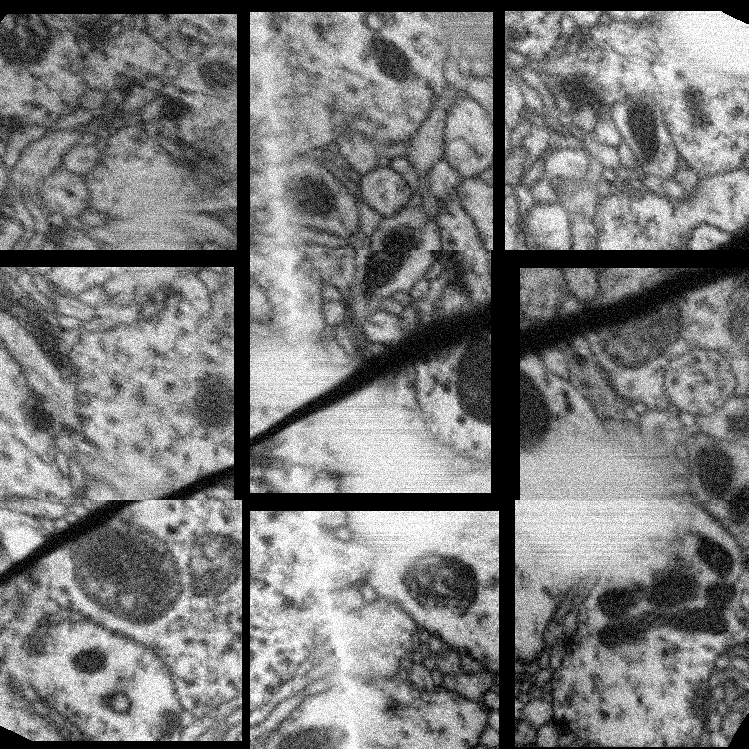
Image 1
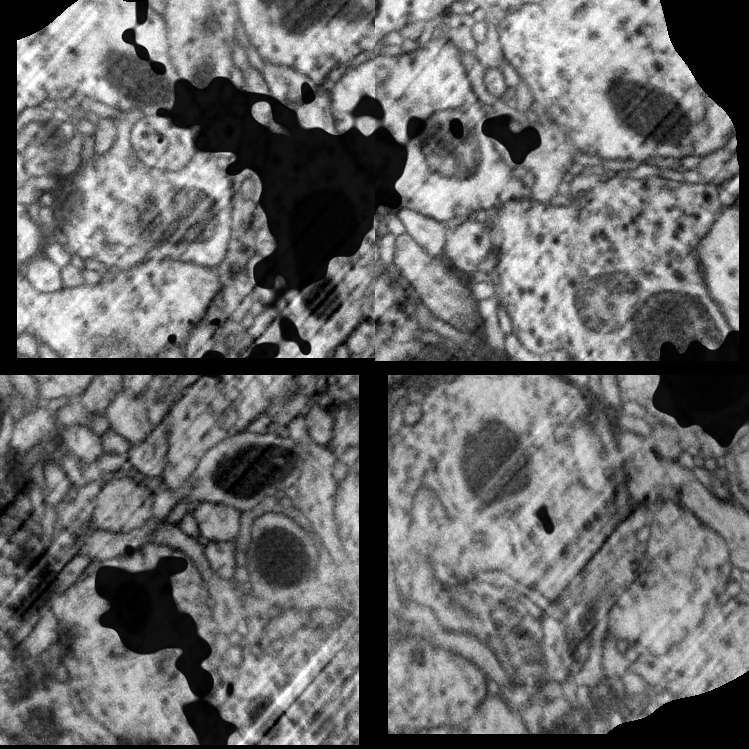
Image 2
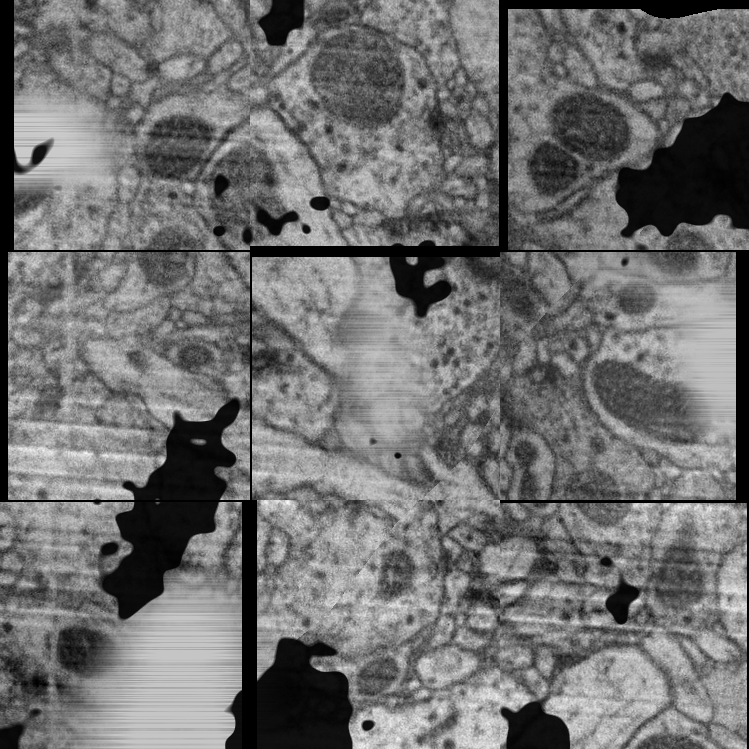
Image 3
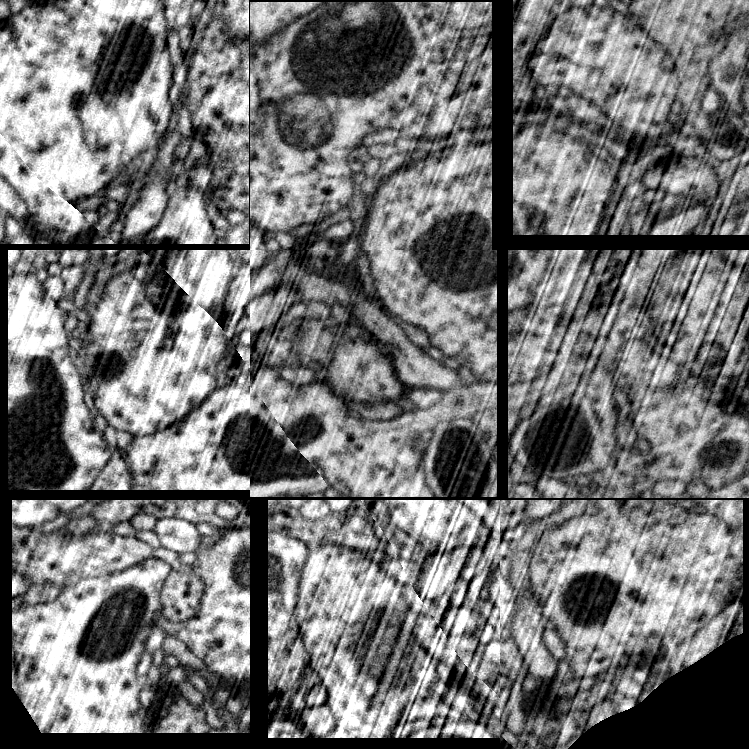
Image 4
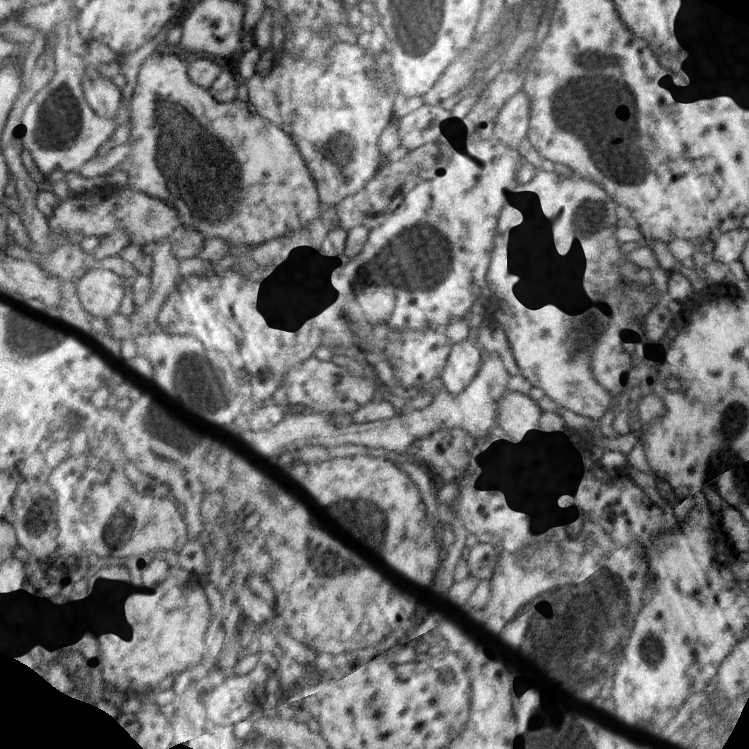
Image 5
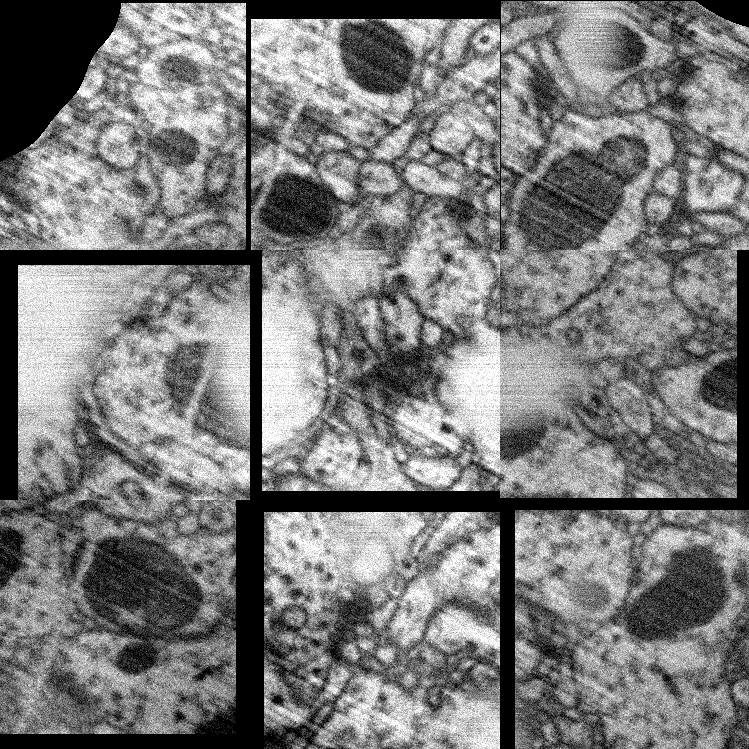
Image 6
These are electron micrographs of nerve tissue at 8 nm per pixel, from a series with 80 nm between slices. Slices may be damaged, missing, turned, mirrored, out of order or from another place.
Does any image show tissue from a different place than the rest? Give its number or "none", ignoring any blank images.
3

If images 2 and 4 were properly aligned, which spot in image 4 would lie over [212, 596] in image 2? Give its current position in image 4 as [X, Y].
[583, 511]

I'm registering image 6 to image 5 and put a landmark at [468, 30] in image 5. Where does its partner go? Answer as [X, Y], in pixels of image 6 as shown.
[730, 438]

